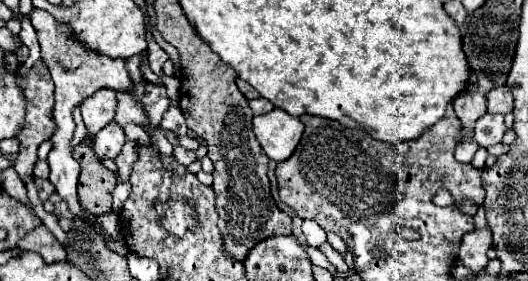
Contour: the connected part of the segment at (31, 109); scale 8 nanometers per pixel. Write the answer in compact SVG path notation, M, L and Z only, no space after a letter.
M38 60L34 64L34 68L30 70L30 74L26 76L26 80L18 78L18 84L24 90L26 96L26 118L24 118L24 126L20 130L20 134L16 136L20 140L20 156L16 158L16 172L20 176L22 182L28 182L32 178L32 166L38 160L38 146L48 140L54 132L54 122L52 122L52 102L54 102L54 86L52 86L52 78L48 74L48 68L44 66L42 60Z

